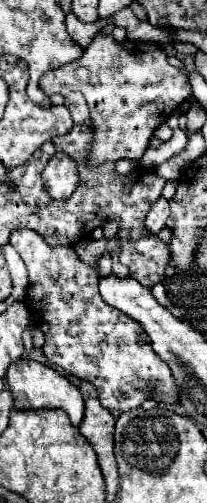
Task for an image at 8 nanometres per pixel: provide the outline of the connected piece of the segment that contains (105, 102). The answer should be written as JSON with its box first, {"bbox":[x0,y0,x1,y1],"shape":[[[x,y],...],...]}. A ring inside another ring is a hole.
{"bbox":[39,33,191,167],"shape":[[[101,33],[77,61],[45,73],[39,85],[45,95],[79,91],[87,99],[91,111],[89,127],[95,129],[87,157],[89,167],[119,159],[139,161],[149,147],[153,131],[191,95],[185,73],[171,67],[163,49],[153,43],[119,43],[111,35]]]}

